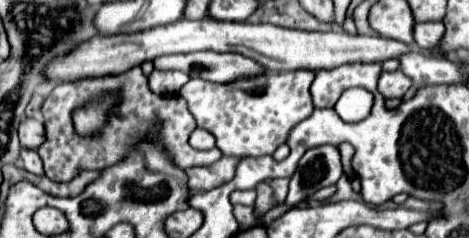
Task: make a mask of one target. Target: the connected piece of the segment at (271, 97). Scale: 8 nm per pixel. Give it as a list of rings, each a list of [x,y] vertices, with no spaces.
[[[312,70],[272,72],[250,80],[234,80],[228,84],[192,78],[180,88],[180,96],[186,98],[190,112],[198,122],[198,128],[214,134],[216,146],[224,152],[224,156],[266,156],[288,140],[290,130],[296,124],[300,124],[306,116],[312,114],[312,80]]]

